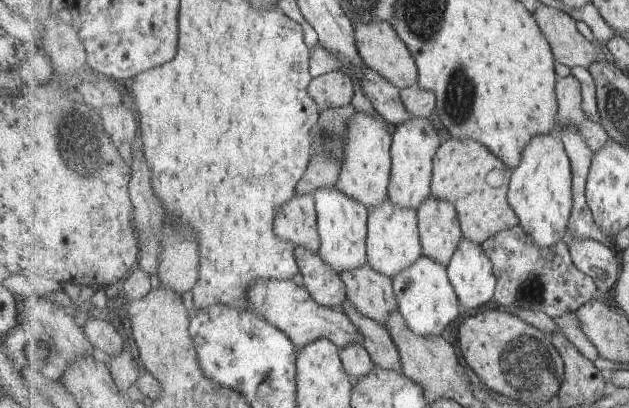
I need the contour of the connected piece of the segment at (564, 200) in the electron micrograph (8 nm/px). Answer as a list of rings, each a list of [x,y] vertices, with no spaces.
[[[557,133],[535,136],[510,181],[509,206],[519,216],[519,226],[537,246],[555,246],[563,240],[574,206],[573,172],[566,147]]]

